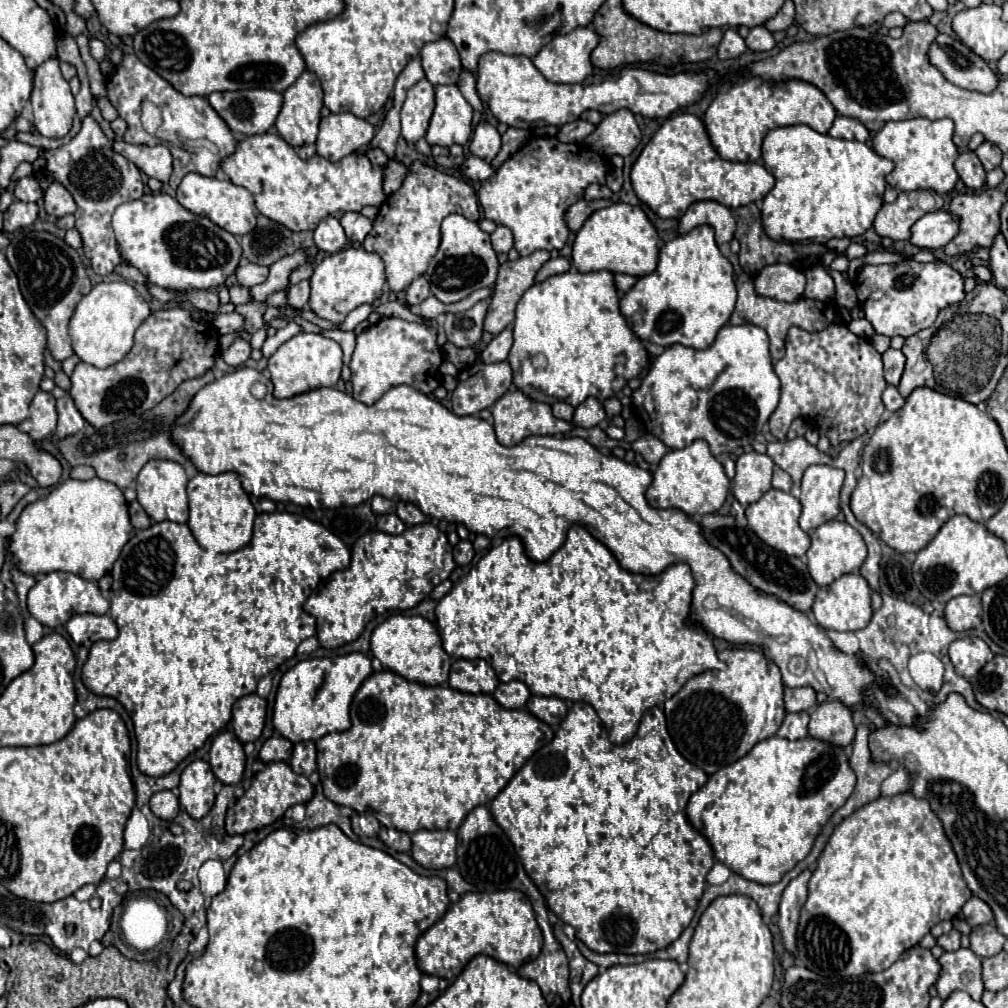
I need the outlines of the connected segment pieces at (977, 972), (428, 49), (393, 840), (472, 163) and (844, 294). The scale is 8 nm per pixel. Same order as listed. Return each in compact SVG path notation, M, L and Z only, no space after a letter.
M970 948L944 952L940 958L940 978L936 982L938 996L946 1000L954 990L968 992L974 1000L982 998L982 958L972 954Z
M440 38L436 42L424 44L422 52L422 66L426 72L426 78L432 86L438 84L456 84L462 64L456 46L448 38Z
M382 828L380 840L396 852L410 852L410 848L412 848L410 836L406 832L400 832L400 830L394 830L394 828Z
M466 156L464 164L460 166L460 172L466 178L470 178L470 180L480 180L480 182L486 180L486 178L490 178L494 174L494 170L490 168L490 164L484 162L484 160L480 160L480 158L476 158L476 156Z
M828 268L828 272L830 272L830 276L832 276L834 282L836 282L836 302L838 302L840 306L848 308L848 310L854 308L854 306L856 306L856 290L854 290L854 286L852 286L850 282L846 282L846 278L844 278L842 272L830 270L830 268Z

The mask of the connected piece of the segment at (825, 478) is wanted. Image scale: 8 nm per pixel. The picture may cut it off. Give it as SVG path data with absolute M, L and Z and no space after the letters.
M808 466L802 476L800 528L810 532L840 512L840 488L844 470L832 466Z

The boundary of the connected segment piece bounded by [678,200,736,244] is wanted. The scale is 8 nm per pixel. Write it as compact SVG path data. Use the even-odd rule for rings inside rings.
M694 202L686 214L680 218L680 234L690 232L692 228L700 226L700 224L708 224L716 230L716 242L724 244L730 242L734 238L734 230L736 230L736 222L730 214L730 210L718 202Z

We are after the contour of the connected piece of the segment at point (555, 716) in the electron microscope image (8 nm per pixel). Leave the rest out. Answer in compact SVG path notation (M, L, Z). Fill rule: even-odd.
M530 696L526 702L526 710L532 712L536 718L546 722L550 728L558 728L558 724L564 720L564 714L568 712L568 706L564 700L554 696Z

